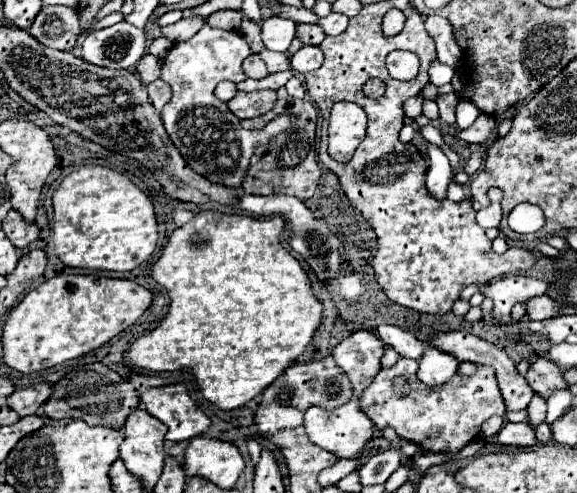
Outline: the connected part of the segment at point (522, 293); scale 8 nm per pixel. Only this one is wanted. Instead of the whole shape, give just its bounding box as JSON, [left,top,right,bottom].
[482,275,548,325]

